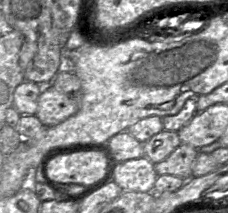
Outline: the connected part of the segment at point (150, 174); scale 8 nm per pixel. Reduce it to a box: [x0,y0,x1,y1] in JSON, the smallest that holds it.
[110,156,157,192]

